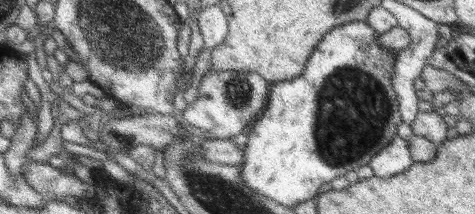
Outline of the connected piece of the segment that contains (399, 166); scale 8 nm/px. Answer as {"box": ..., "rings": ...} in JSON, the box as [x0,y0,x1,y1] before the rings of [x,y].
{"box":[368,135,414,178],"rings":[[[397,135],[382,151],[371,158],[368,165],[372,168],[374,176],[390,178],[407,171],[414,163],[409,141]]]}

